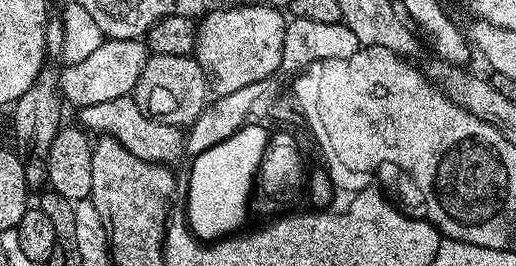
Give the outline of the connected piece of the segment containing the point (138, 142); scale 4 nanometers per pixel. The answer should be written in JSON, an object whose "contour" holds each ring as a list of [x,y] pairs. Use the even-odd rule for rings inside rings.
{"contour":[[[119,96],[115,100],[103,100],[103,104],[82,106],[79,114],[81,114],[80,125],[86,131],[119,140],[119,144],[123,144],[123,148],[127,148],[131,156],[139,156],[139,160],[173,164],[180,154],[186,153],[182,127],[169,126],[166,122],[158,122],[157,119],[150,118],[139,108],[139,104],[132,96]]]}

